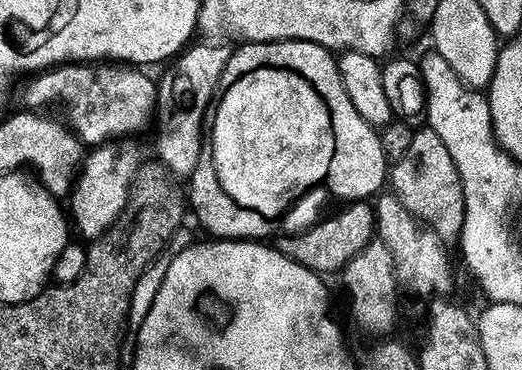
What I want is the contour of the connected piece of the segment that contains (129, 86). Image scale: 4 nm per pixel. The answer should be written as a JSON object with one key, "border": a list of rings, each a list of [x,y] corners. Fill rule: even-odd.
{"border":[[[68,62],[40,70],[34,76],[28,77],[23,86],[23,102],[28,111],[39,112],[42,106],[51,106],[54,102],[63,102],[67,109],[66,121],[69,123],[70,133],[76,135],[80,143],[94,148],[108,140],[123,140],[128,136],[135,136],[138,130],[152,125],[155,117],[155,101],[159,95],[156,79],[142,74],[142,69],[131,64],[80,64]]]}

